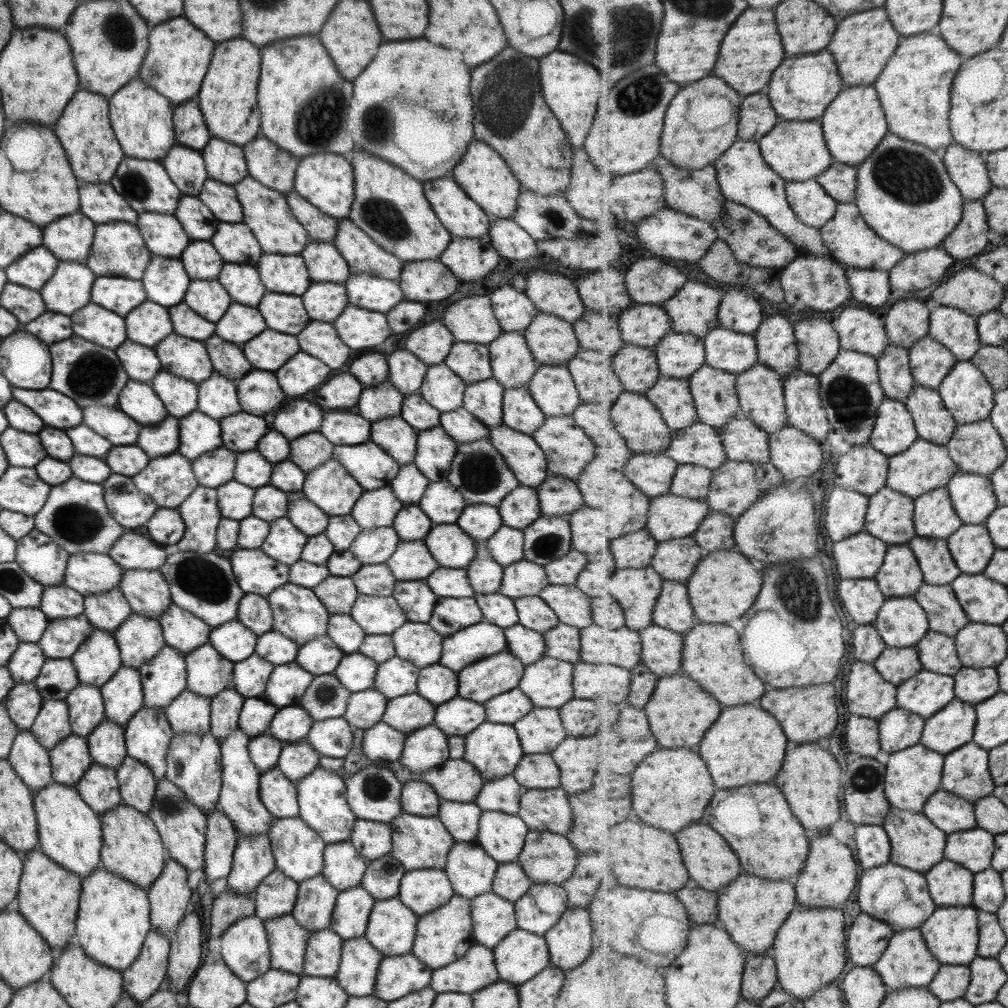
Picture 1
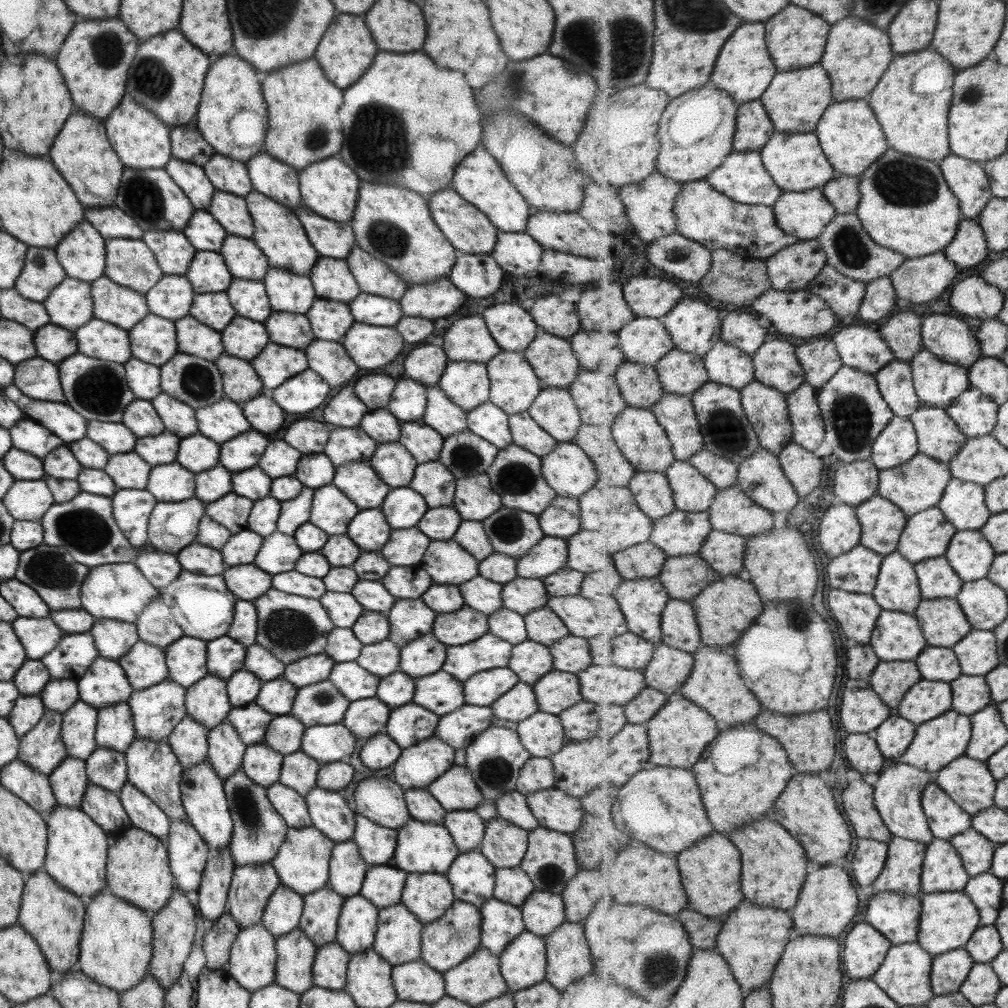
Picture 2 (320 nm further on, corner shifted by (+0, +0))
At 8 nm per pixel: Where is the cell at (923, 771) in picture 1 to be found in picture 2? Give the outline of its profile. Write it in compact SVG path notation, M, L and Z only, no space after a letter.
M896 761L883 769L875 782L874 799L880 815L894 836L930 843L934 838L930 822L922 805L922 794L927 785L935 781L935 774L916 766Z

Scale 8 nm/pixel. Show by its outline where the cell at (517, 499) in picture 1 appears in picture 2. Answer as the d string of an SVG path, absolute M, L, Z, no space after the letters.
M501 506L481 524L493 553L509 556L515 561L544 537L538 517L516 508Z

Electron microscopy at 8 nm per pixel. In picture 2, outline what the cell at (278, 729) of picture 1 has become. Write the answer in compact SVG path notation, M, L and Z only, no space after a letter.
M290 714L275 716L269 721L262 743L282 756L300 750L304 726Z

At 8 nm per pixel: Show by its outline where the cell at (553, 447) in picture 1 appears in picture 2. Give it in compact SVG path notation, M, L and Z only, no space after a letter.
M558 442L555 448L540 458L543 480L556 496L578 499L597 478L594 464L572 442Z

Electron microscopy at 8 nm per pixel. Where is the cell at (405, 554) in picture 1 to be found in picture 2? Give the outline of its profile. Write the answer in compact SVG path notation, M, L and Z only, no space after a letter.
M419 566L390 567L380 582L394 599L399 600L417 600L432 584Z

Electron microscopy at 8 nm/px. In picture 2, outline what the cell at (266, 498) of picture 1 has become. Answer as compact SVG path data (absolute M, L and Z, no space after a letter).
M272 496L253 501L245 528L265 539L276 531L276 520L280 511L280 502Z

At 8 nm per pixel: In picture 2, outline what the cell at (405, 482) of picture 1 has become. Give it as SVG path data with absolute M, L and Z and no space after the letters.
M404 486L389 488L379 509L392 531L416 526L428 508L419 494L408 486Z

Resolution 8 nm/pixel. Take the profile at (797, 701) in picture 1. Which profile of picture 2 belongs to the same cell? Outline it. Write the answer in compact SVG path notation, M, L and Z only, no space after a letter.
M769 709L759 714L759 720L753 721L764 732L774 736L787 749L790 761L794 764L798 773L819 774L823 770L829 770L833 764L833 758L837 754L837 734L833 728L833 718L827 710L811 712L811 714L783 715Z

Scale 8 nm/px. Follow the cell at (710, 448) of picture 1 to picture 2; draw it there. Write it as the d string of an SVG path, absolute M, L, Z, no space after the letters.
M706 447L688 460L699 472L703 473L718 490L732 487L738 484L738 464L733 460L727 460L723 456L717 456Z

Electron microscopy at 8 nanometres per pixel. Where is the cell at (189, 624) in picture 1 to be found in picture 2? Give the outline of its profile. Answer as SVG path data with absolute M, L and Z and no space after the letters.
M181 636L164 648L167 679L183 689L207 675L206 643L202 640Z

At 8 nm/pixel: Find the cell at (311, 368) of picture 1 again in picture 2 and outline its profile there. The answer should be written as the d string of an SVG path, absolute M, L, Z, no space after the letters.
M306 368L267 393L285 414L305 414L327 398L329 385Z

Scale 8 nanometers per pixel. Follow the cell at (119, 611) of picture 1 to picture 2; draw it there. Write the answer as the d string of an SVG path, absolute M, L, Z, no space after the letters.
M117 620L95 621L88 632L94 640L98 656L107 660L119 660L137 641L136 626Z

